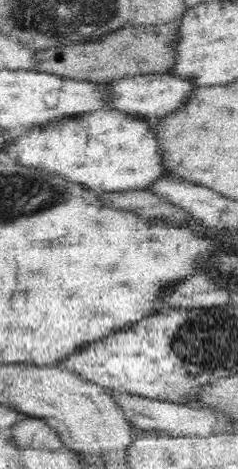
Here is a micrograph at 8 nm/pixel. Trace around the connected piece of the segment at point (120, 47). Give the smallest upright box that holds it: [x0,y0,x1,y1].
[34,20,181,83]

